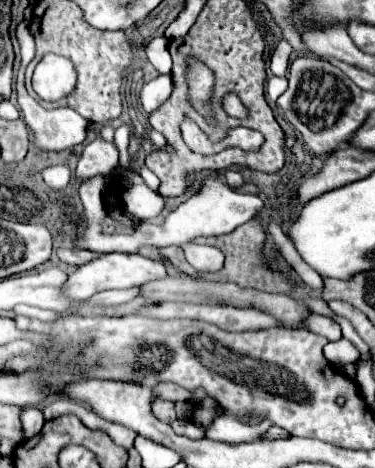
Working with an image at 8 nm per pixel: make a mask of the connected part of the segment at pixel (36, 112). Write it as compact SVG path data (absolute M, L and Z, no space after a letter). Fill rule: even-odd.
M26 38L24 42L20 42L20 52L22 52L22 62L20 62L18 78L16 78L16 92L18 92L18 104L20 104L20 110L22 110L22 118L28 124L28 128L32 130L34 146L40 148L40 150L66 150L70 146L82 143L87 136L88 120L84 120L78 112L74 112L70 108L44 110L24 88L24 70L28 66L28 62L34 58L34 42L32 42L32 38Z

